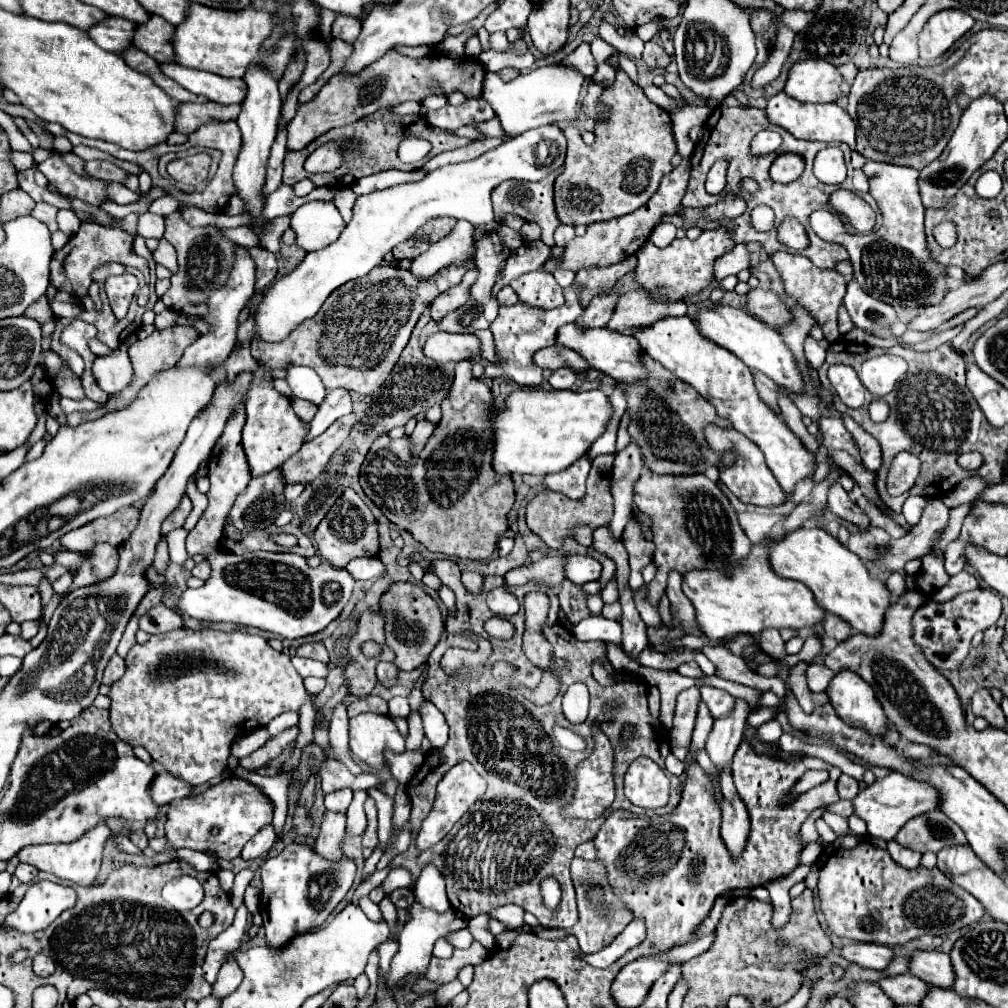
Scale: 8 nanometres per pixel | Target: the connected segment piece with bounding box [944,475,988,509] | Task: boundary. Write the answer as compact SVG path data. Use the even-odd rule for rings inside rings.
M978 475L964 479L956 489L952 489L950 493L944 495L944 505L948 505L948 509L954 509L962 503L972 503L976 499L976 495L986 487L988 483L984 483Z

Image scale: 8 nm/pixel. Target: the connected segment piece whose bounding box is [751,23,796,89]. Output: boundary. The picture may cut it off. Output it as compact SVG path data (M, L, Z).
M779 24L775 46L770 51L764 66L754 73L751 81L752 87L755 89L763 88L779 76L783 64L790 53L795 35L784 24Z

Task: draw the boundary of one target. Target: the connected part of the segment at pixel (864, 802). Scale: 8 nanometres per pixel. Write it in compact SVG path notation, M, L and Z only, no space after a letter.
M892 771L884 779L876 779L870 787L858 793L854 799L856 815L866 821L868 825L868 835L878 837L884 841L890 841L898 835L898 831L914 817L930 811L940 809L940 795L938 791L928 783L928 781L918 781L914 777L902 775L898 771Z

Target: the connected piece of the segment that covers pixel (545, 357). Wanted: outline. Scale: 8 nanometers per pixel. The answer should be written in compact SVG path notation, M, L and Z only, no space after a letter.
M552 345L548 349L540 349L540 353L536 353L534 361L538 367L550 369L550 371L570 367L576 373L586 373L590 369L588 361L580 353L576 353L574 349L562 347L562 345Z

